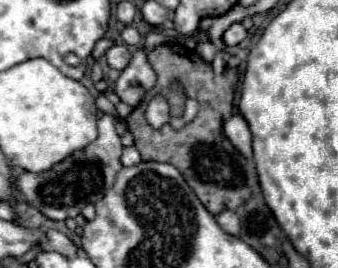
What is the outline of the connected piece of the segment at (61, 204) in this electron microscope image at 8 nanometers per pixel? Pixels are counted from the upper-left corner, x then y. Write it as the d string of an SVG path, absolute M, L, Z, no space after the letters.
M102 115L98 121L98 139L96 141L92 141L88 147L84 147L82 151L76 151L74 155L70 155L68 159L64 159L62 163L54 165L48 171L22 173L16 181L16 185L26 195L28 203L34 205L36 209L40 209L46 217L60 219L60 221L74 219L76 215L82 213L82 209L88 203L96 205L98 199L102 199L102 195L106 195L106 191L110 191L118 171L122 169L122 161L120 161L122 149L124 149L124 145L114 129L114 117Z

